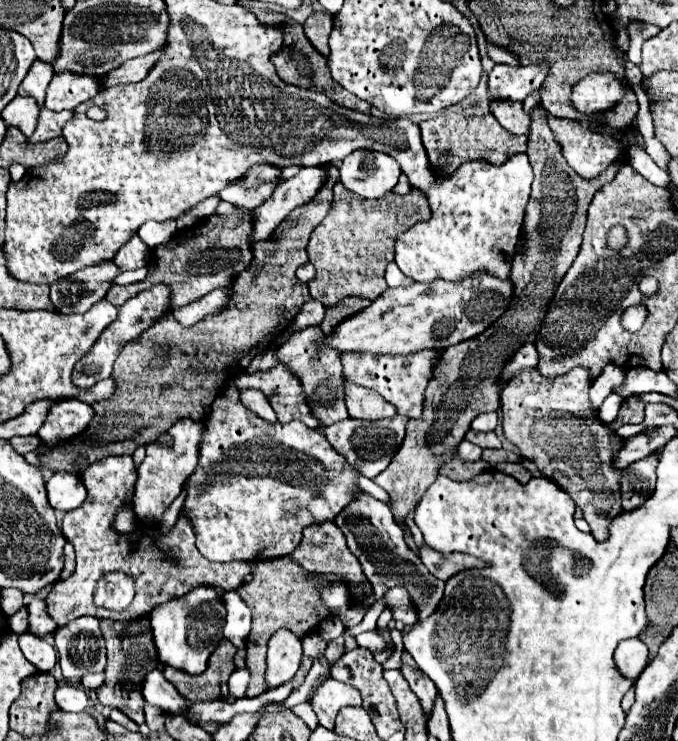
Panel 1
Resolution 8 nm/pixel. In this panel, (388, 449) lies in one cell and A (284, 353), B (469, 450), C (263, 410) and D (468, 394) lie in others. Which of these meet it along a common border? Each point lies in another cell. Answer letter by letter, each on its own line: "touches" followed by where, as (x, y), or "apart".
A: touches (336, 422)
B: apart
C: apart
D: touches (395, 453)

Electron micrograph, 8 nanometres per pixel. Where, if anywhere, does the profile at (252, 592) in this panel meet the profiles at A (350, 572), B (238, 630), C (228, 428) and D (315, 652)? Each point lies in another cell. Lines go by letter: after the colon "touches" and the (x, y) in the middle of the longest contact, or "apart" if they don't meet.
A: touches (297, 564)
B: touches (250, 615)
C: touches (271, 558)
D: touches (308, 635)

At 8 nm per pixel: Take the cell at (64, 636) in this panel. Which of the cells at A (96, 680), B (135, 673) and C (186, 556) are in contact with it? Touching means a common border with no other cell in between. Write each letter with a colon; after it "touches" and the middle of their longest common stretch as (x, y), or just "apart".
A: touches (89, 672)
B: touches (102, 637)
C: touches (89, 615)

